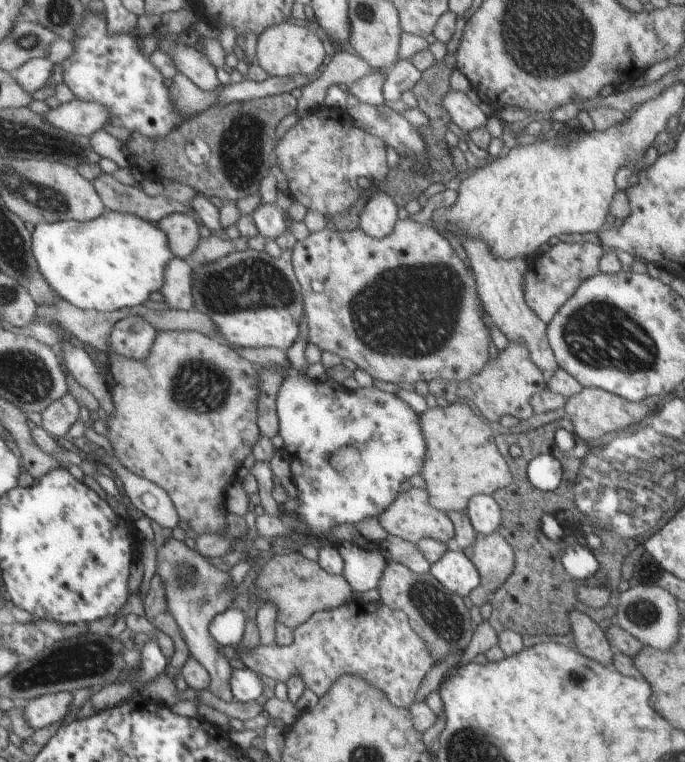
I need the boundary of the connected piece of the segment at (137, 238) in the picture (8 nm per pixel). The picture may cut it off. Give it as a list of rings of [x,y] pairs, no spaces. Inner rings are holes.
[[[108,210],[107,213],[90,221],[41,222],[40,226],[35,226],[31,234],[32,256],[44,280],[60,298],[84,310],[113,312],[124,306],[136,306],[146,302],[150,292],[156,292],[158,288],[162,290],[166,282],[164,274],[168,262],[174,259],[174,254],[168,246],[166,232],[160,226],[156,226],[156,223],[148,222],[146,218],[140,218],[132,212]]]

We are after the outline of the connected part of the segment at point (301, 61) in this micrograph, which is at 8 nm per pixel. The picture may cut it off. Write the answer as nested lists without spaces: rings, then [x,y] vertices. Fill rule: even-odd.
[[[285,21],[280,25],[269,27],[258,36],[255,60],[256,64],[271,77],[294,76],[294,74],[312,76],[322,66],[327,53],[317,32],[310,31],[309,27],[304,28],[300,24]]]

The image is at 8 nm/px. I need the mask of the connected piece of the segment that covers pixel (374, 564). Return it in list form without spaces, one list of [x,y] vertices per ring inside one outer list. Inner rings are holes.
[[[338,542],[336,545],[344,561],[342,575],[350,584],[352,592],[366,592],[377,588],[386,566],[380,551],[367,552],[350,542]]]

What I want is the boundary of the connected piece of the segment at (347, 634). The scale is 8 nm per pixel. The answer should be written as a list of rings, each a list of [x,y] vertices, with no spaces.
[[[350,600],[336,610],[316,612],[304,624],[293,628],[293,634],[293,642],[287,646],[259,645],[252,651],[242,651],[238,646],[236,650],[246,667],[258,675],[278,683],[299,676],[306,689],[319,698],[341,677],[357,675],[382,692],[394,707],[404,709],[414,704],[420,683],[434,662],[428,643],[410,626],[408,615],[380,601],[361,605]]]

